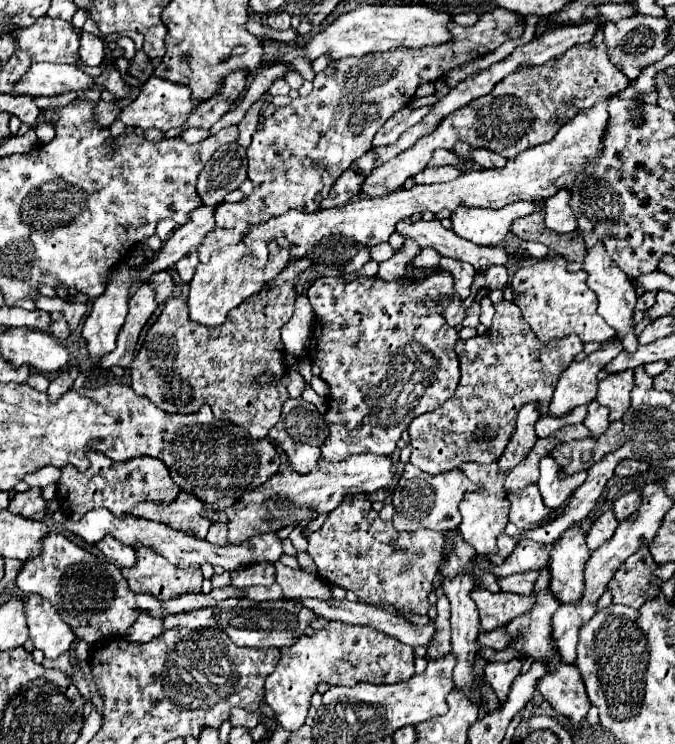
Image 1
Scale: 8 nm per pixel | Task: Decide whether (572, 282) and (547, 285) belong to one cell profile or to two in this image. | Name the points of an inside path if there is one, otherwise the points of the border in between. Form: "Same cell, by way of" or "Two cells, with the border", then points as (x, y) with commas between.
Same cell, by way of (560, 284)

